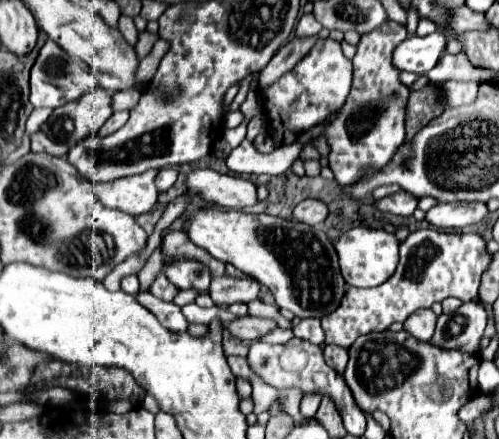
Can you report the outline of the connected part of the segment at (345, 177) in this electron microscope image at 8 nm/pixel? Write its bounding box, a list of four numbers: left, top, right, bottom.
[323,21,409,185]

